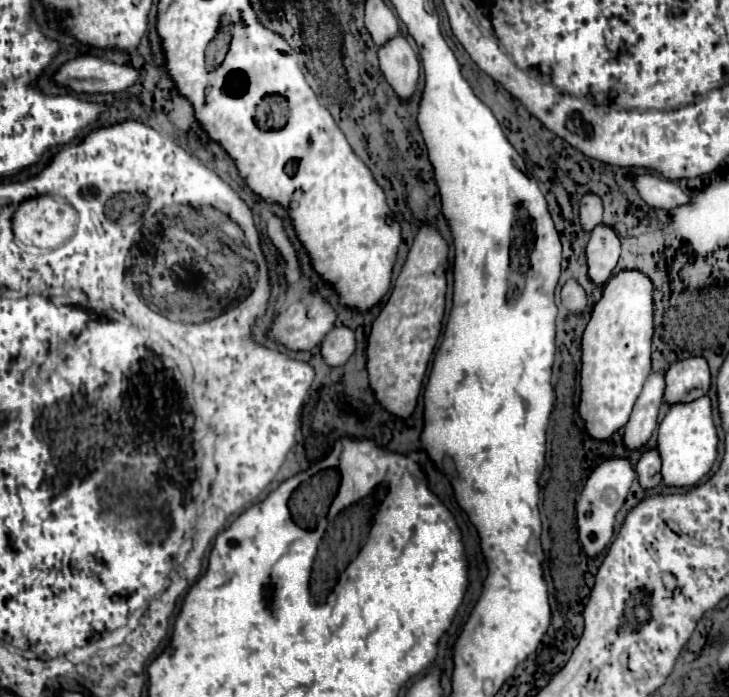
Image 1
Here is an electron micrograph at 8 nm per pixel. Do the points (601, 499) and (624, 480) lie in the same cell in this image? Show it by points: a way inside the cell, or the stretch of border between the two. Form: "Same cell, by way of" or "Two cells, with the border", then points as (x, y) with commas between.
Same cell, by way of (603, 480)

